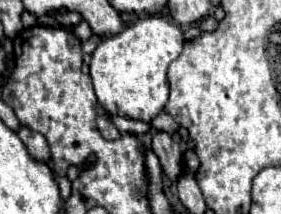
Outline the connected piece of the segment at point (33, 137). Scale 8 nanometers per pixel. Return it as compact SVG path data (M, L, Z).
M21 127L17 135L19 135L19 139L23 139L29 155L31 155L35 161L39 161L39 163L49 163L49 159L51 159L49 145L47 145L47 139L45 139L41 133L35 133L35 131L27 129L27 127Z

